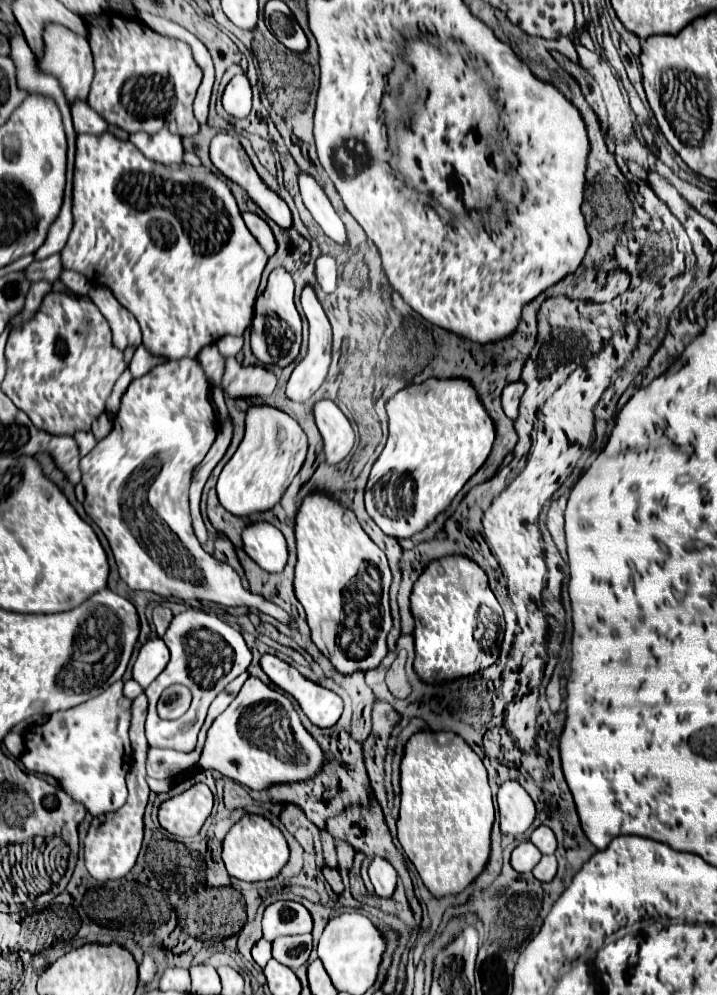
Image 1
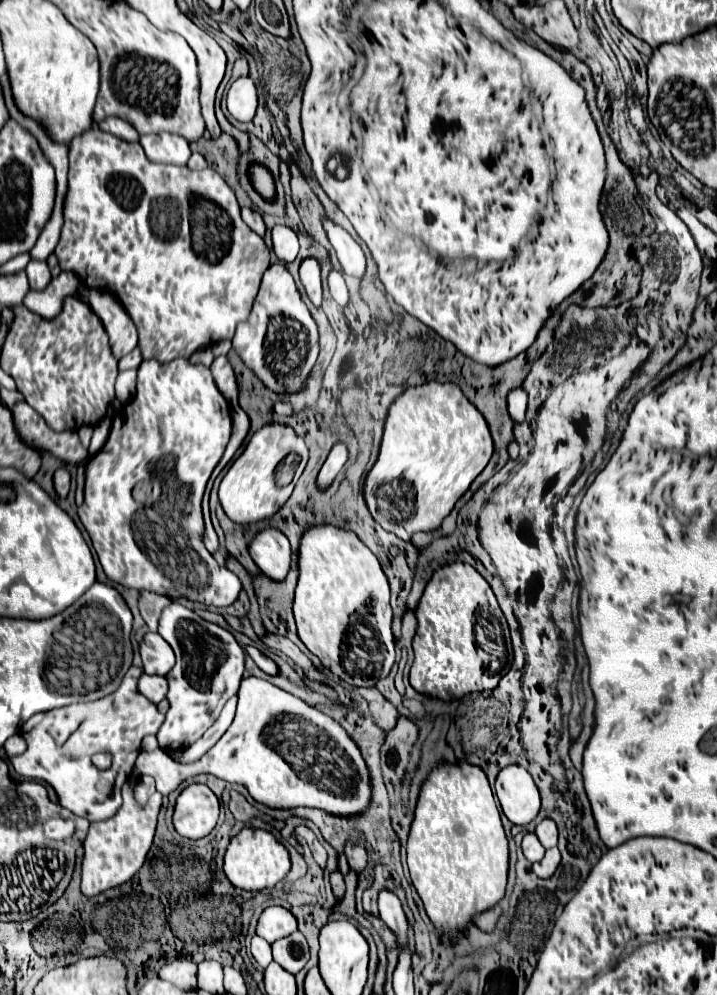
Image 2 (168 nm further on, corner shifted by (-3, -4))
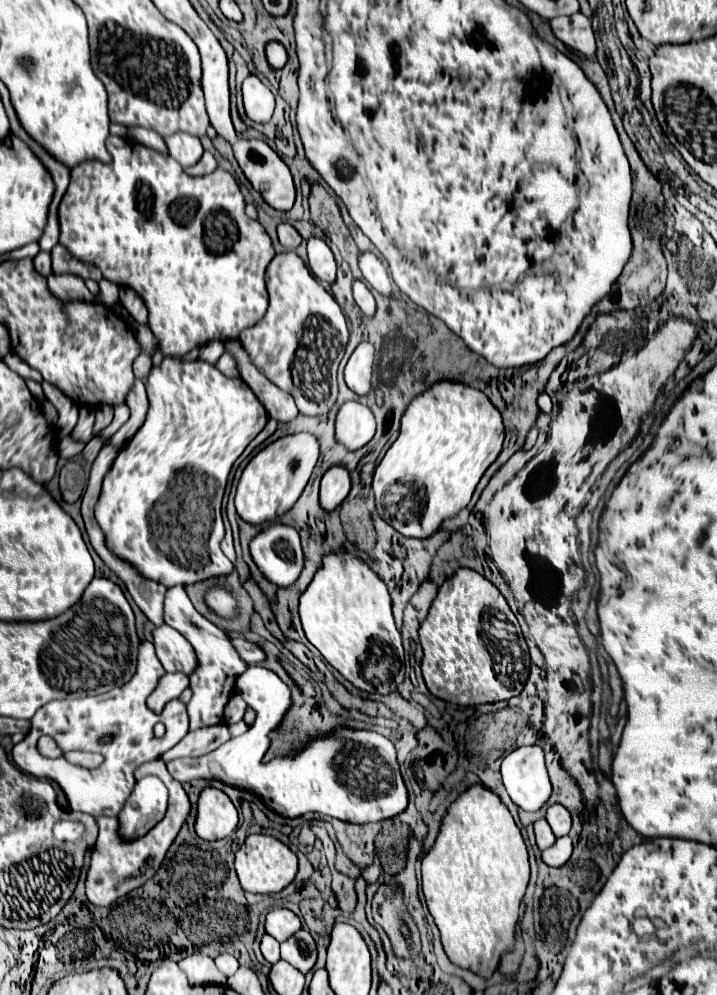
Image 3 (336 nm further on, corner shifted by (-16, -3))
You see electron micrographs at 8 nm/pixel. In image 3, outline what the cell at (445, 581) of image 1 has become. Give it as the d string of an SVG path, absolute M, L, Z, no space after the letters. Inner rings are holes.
M458 569L450 579L438 587L438 595L432 601L428 617L420 625L420 643L424 649L422 673L428 691L444 701L456 705L482 705L508 701L518 693L514 687L504 687L494 671L492 655L488 653L482 635L480 621L486 605L496 605L500 591L472 569Z

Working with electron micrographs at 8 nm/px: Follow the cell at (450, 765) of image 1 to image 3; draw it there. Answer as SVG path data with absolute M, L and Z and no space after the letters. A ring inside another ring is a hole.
M472 785L460 795L442 821L440 835L428 855L422 859L422 889L428 911L440 931L448 959L474 975L488 979L500 965L502 955L514 949L516 923L520 915L520 901L530 879L528 851L510 811L498 795L484 785Z

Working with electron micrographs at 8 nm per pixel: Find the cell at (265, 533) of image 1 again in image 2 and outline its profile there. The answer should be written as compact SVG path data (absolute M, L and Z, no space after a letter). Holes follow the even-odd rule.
M275 528L261 530L253 538L249 554L259 570L271 580L283 580L287 576L291 564L291 546L283 532Z

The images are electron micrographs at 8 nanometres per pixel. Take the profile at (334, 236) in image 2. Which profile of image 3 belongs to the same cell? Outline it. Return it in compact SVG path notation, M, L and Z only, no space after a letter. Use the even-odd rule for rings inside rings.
M360 253L360 271L364 275L364 279L380 293L380 295L390 295L392 287L390 287L390 277L384 269L384 265L380 263L380 259L372 253Z

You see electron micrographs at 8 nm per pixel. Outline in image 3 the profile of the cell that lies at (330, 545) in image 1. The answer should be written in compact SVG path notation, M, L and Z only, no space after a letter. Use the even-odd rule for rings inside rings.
M326 555L322 569L300 597L300 619L308 641L354 687L390 695L404 681L404 649L394 625L384 581L356 555Z

